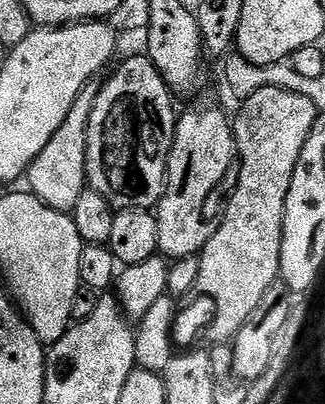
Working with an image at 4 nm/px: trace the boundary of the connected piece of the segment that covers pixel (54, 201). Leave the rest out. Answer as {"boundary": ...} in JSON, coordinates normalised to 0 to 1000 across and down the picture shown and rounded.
{"boundary":[[[289,203],[268,205],[249,230],[225,250],[225,270],[212,270],[212,290],[188,300],[188,319],[163,329],[151,359],[114,379],[114,389],[83,416],[77,453],[86,453],[92,480],[111,488],[151,517],[175,517],[197,527],[228,525],[249,478],[271,470],[268,450],[268,312],[286,280],[292,245],[305,235],[305,215]]]}

